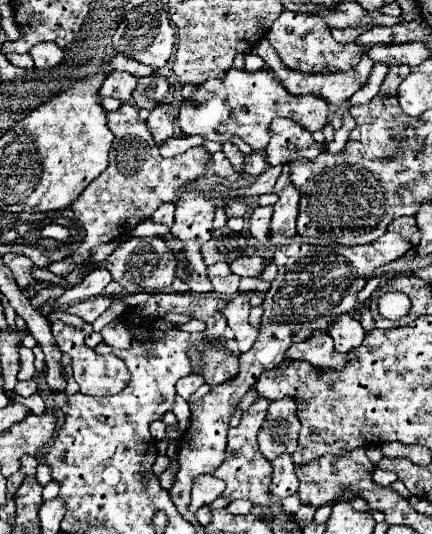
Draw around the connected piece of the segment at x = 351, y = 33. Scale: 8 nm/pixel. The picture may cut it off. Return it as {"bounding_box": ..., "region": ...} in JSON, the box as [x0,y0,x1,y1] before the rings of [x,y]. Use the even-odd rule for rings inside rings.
{"bounding_box":[331,24,376,43],"region":[[[370,24],[369,26],[365,26],[363,28],[345,28],[345,29],[338,29],[338,28],[332,28],[331,34],[335,40],[341,43],[349,43],[354,42],[357,37],[367,30],[375,27],[376,24]]]}

